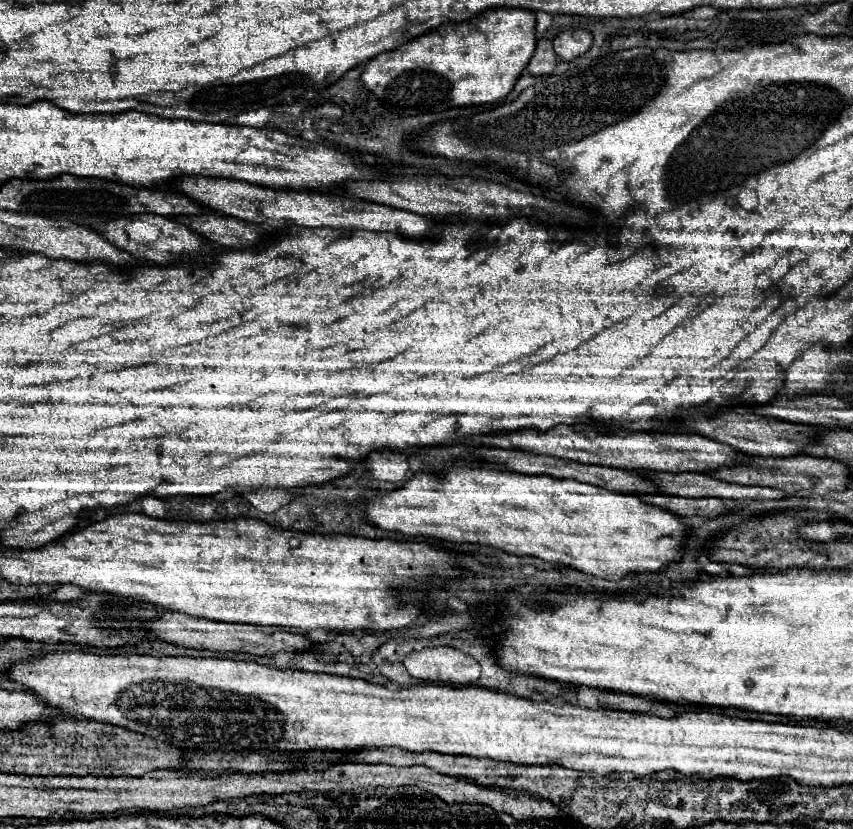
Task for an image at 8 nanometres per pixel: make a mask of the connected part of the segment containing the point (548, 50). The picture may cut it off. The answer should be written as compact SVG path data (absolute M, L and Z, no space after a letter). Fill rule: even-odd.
M540 39L536 45L536 51L528 63L528 73L534 77L540 75L550 75L556 67L556 53L552 49L552 43L548 39Z

